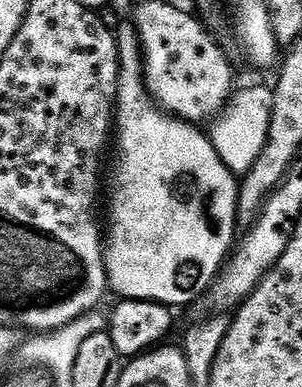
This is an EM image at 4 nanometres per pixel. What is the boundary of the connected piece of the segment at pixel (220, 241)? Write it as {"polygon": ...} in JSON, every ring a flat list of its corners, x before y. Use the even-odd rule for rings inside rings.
{"polygon":[[134,26,118,28,117,42,119,44,119,97,117,100,117,143,119,139,119,160,115,163,115,176,111,179,111,228,105,231,105,258,107,260,107,281,112,292,116,291,123,299,152,299,163,303,166,307,180,309,204,298,212,290,219,272,228,262,229,256,236,250,235,227,240,226,239,204,241,202,241,187,236,176,221,161,217,149,211,144,206,134,202,135,198,126,184,123,174,115,164,113,157,106,151,94,147,92,147,84,143,78,143,57,139,45,139,36,135,34]]}

